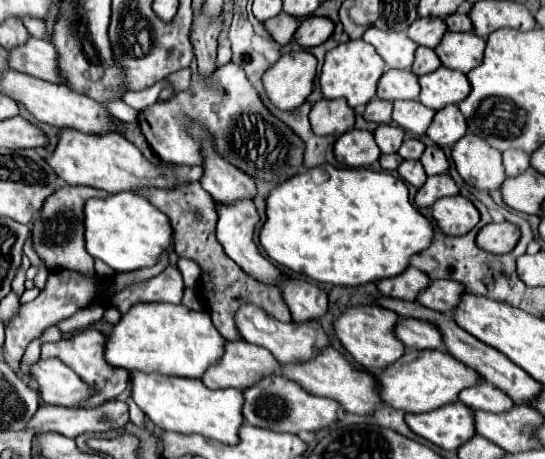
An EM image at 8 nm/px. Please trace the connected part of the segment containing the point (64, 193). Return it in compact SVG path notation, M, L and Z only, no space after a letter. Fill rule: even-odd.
M61 187L57 189L43 205L37 223L33 219L33 227L31 227L31 239L33 239L33 249L39 255L39 259L43 261L43 265L47 269L71 269L83 275L95 275L93 269L93 257L89 257L87 249L85 249L85 225L83 225L83 207L85 201L91 197L107 197L105 191L101 189L93 189L93 187Z

